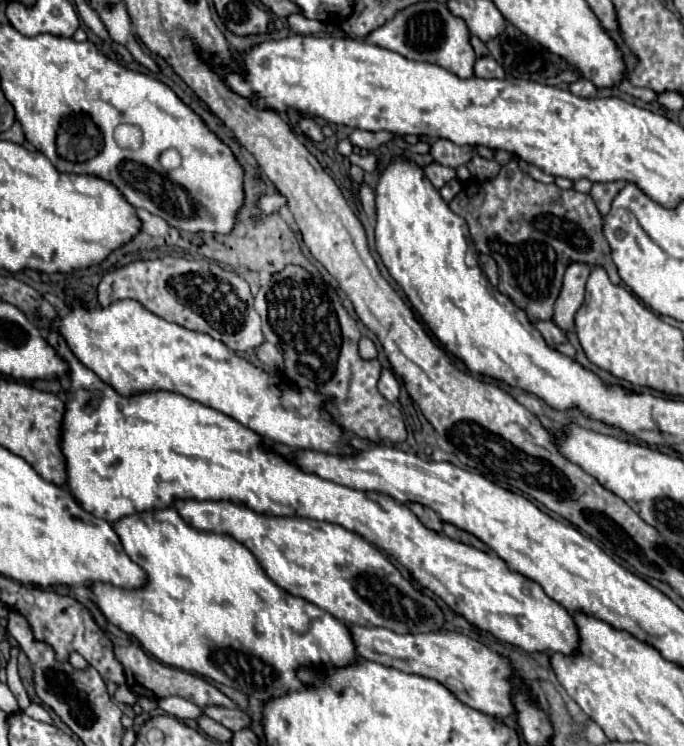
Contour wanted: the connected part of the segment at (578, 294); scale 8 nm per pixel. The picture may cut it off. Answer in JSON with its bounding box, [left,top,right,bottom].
[552,263,590,331]

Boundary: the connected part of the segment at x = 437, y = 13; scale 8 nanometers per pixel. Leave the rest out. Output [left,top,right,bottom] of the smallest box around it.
[364,1,476,77]

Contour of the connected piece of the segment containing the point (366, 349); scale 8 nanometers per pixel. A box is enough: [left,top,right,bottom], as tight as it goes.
[360,337,378,359]

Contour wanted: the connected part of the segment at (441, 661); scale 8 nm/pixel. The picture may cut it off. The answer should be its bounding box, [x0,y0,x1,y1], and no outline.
[350,625,516,717]

